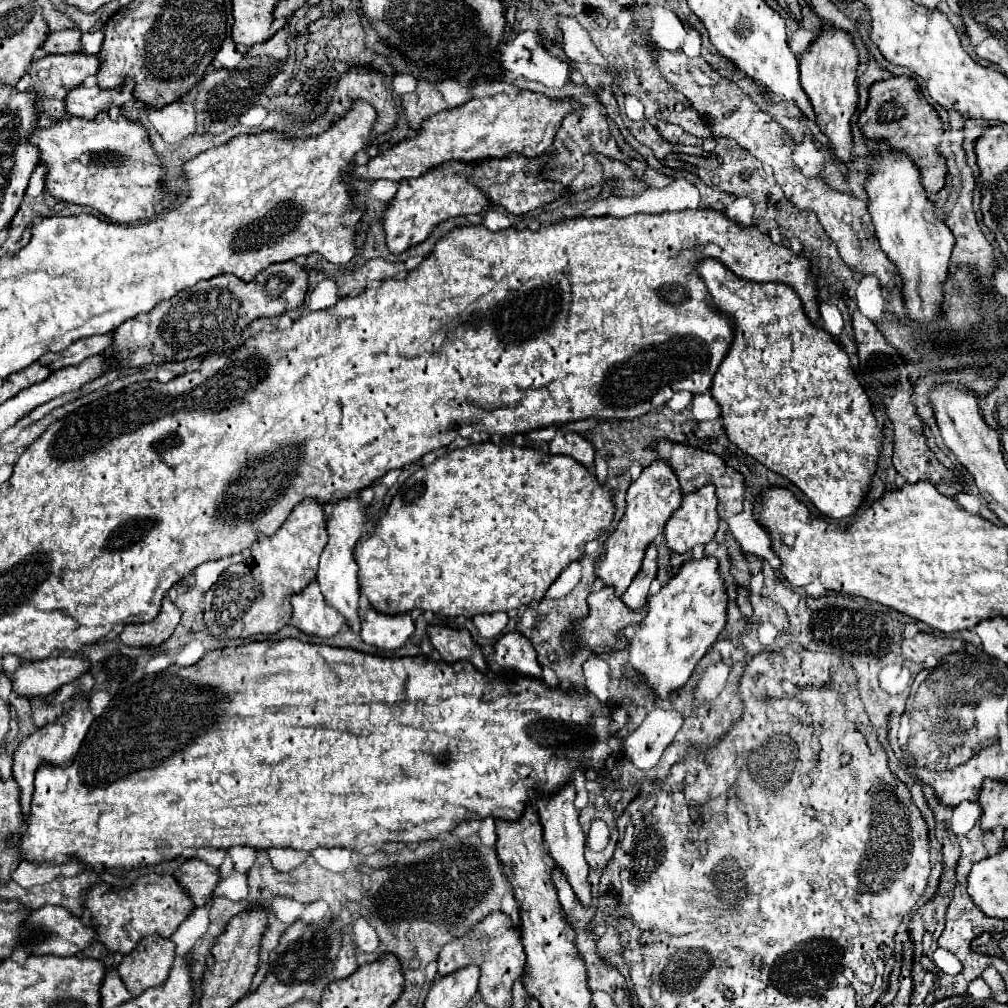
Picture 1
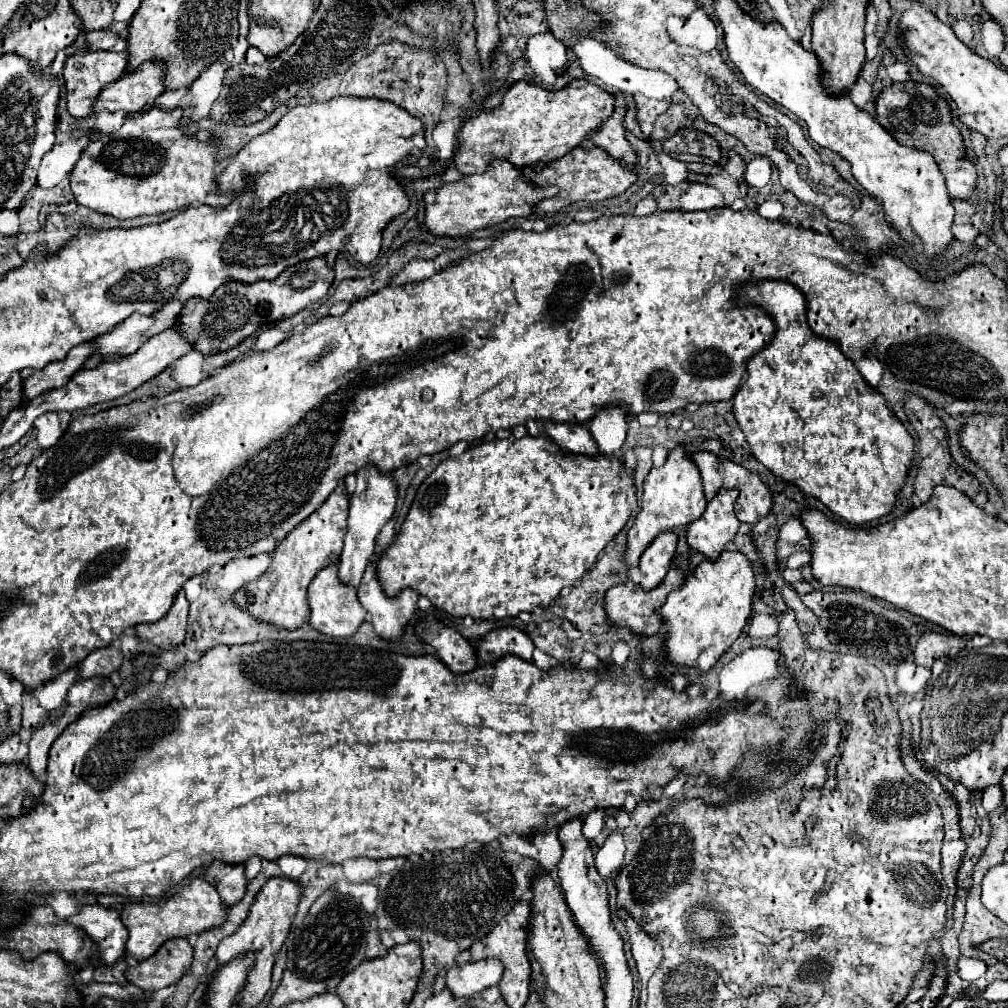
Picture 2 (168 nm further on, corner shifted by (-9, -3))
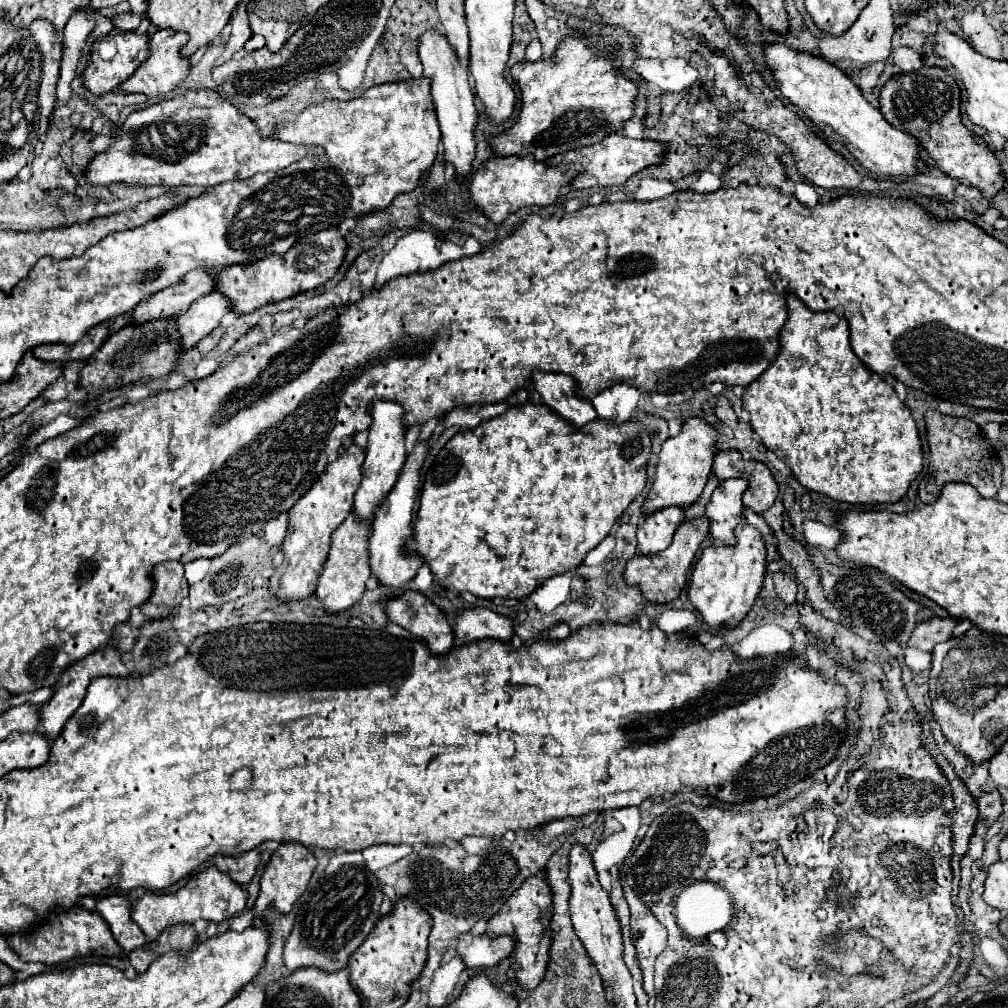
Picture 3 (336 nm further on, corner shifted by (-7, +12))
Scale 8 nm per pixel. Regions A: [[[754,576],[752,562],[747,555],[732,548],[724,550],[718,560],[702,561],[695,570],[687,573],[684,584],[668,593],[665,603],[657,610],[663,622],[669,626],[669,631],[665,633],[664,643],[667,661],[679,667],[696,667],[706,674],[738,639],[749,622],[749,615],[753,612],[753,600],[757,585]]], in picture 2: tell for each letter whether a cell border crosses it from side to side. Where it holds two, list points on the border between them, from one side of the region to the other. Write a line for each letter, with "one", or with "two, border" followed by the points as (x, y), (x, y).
A: one

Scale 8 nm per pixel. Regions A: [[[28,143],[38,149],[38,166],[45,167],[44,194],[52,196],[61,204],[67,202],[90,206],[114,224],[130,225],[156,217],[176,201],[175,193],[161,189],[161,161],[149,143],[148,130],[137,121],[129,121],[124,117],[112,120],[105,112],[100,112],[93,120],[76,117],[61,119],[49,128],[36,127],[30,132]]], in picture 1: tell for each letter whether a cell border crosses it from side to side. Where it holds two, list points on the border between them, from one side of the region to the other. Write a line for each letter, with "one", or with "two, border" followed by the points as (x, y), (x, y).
A: one

